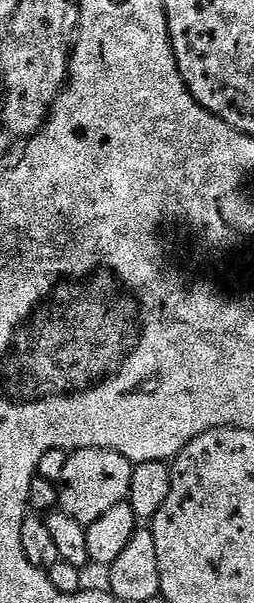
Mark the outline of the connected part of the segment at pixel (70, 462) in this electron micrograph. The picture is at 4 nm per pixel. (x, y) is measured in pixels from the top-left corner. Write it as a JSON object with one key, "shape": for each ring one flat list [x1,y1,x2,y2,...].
{"shape":[[80,449,67,454,62,478,58,480,58,507,68,517,89,525,104,517,115,505,127,502,132,489,132,473,135,464,130,463,120,453,108,449]]}

